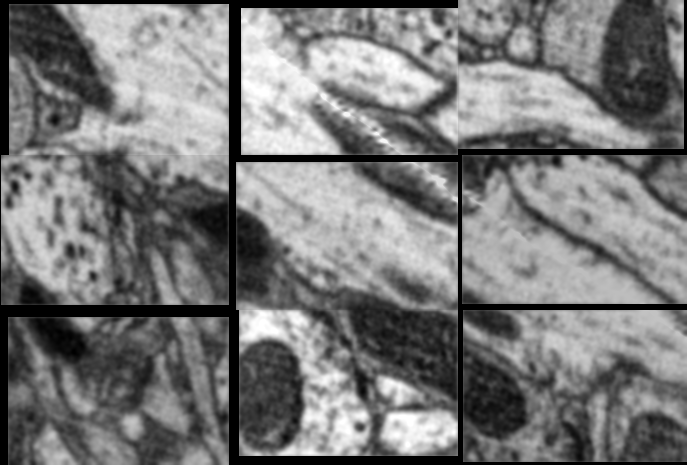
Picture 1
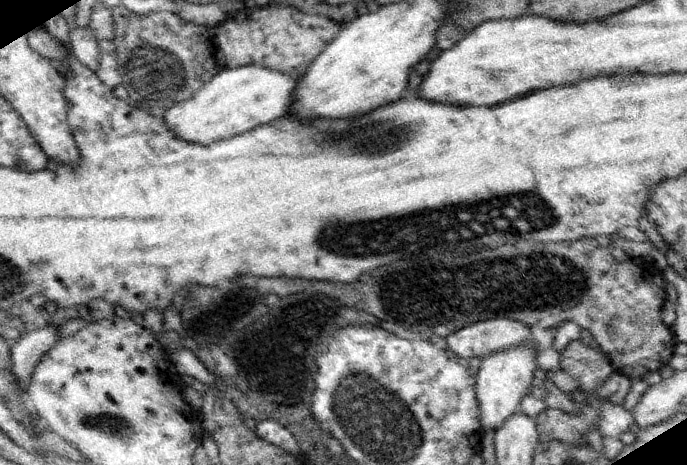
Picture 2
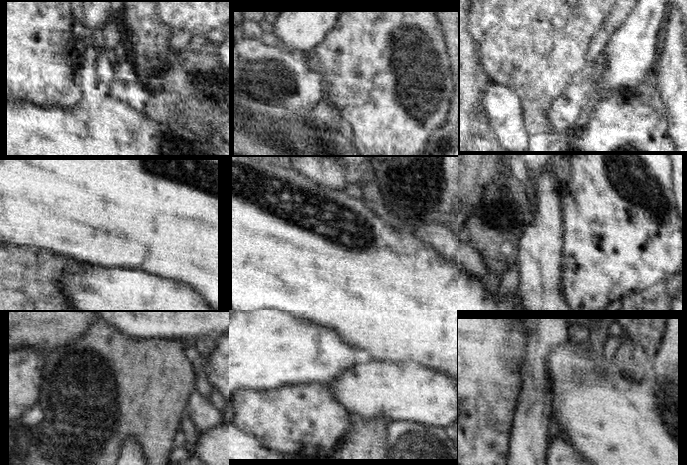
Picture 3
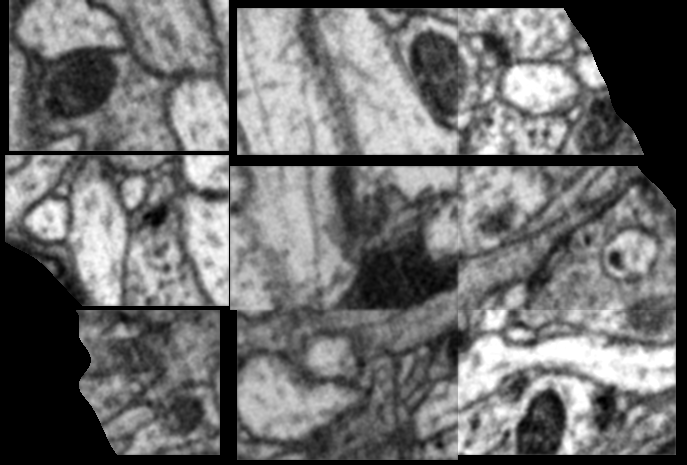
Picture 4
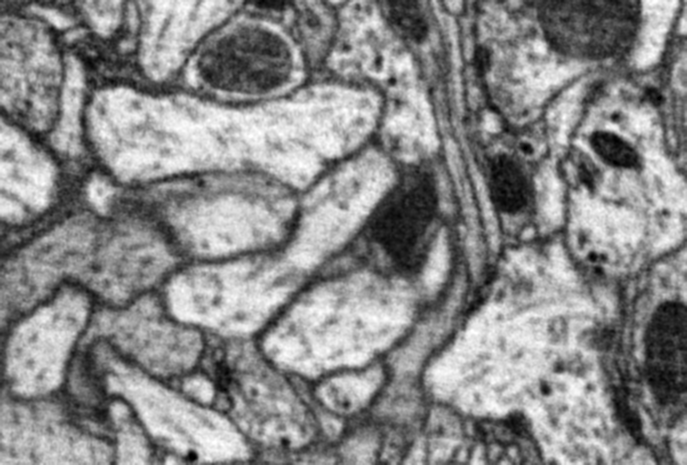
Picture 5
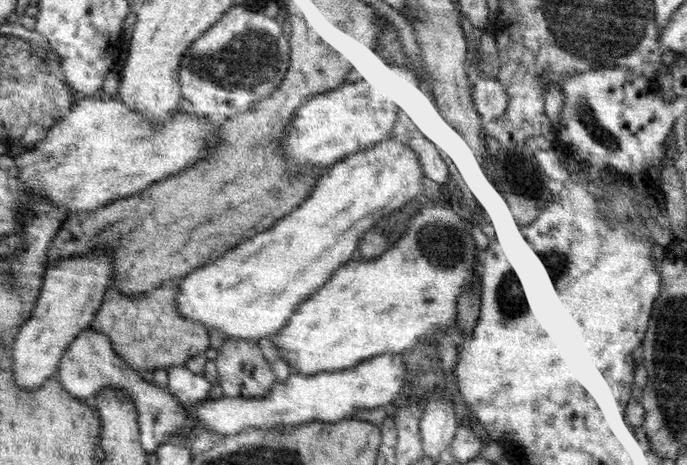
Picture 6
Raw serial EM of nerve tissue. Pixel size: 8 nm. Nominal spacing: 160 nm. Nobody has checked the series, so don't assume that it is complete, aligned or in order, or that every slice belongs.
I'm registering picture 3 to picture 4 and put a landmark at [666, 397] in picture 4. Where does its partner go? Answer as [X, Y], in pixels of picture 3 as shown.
[672, 40]

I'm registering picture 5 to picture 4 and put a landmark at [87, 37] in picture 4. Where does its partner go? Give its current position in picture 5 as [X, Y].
[41, 354]

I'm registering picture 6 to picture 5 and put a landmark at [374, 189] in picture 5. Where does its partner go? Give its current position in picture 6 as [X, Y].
[368, 193]

